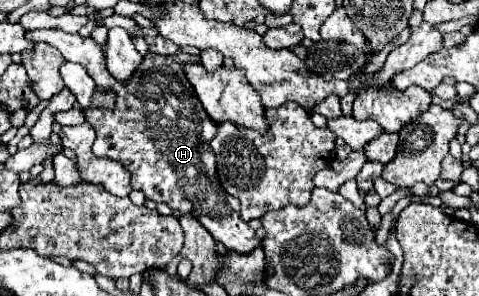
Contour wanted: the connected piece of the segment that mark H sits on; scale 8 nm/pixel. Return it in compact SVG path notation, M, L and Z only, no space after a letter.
M60 29L28 31L26 37L34 43L44 41L56 47L66 61L82 63L96 81L98 91L114 91L114 109L84 109L86 121L96 131L92 147L96 157L120 161L132 175L132 187L144 191L146 199L168 203L176 213L194 215L230 251L250 253L260 245L254 231L240 217L238 199L228 195L218 179L216 155L210 147L210 141L216 137L216 123L206 115L184 73L184 65L200 63L200 57L186 53L168 57L148 51L132 77L118 81L106 67L102 47L90 37L84 39L78 33L64 33Z

